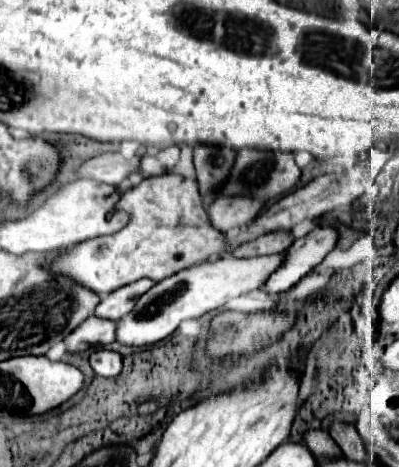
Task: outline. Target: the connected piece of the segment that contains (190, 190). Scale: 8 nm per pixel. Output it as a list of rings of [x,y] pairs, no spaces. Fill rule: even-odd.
[[[165,173],[159,177],[147,177],[139,185],[135,185],[133,189],[123,193],[117,209],[129,211],[129,215],[131,215],[131,221],[121,231],[69,247],[69,251],[65,255],[53,259],[51,269],[55,273],[69,275],[77,283],[105,295],[105,293],[111,293],[113,289],[133,283],[135,279],[147,277],[153,281],[161,281],[181,269],[187,269],[187,267],[199,265],[211,257],[217,257],[217,255],[223,257],[229,253],[229,239],[225,233],[221,233],[219,229],[215,229],[211,225],[207,209],[201,203],[201,195],[199,195],[195,179],[189,179],[183,175],[173,175],[173,173]]]

